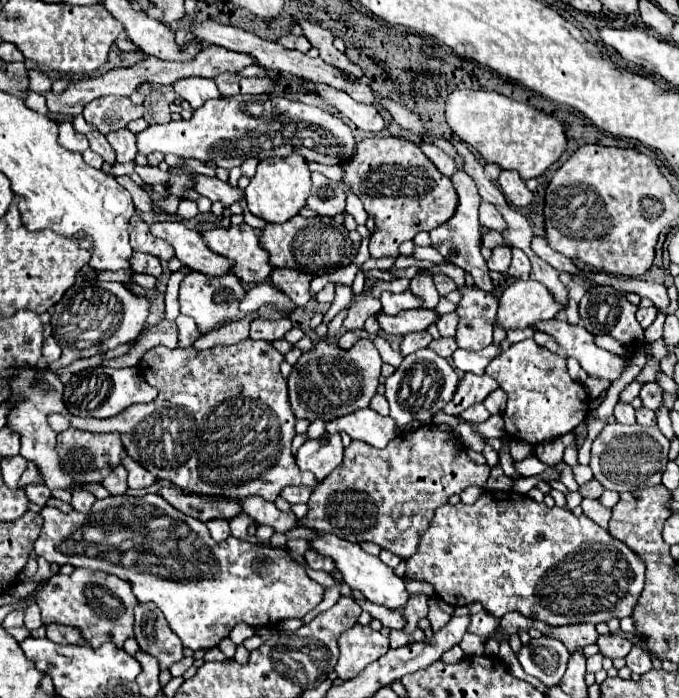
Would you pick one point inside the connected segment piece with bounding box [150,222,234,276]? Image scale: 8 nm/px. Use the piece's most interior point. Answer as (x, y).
(191, 250)

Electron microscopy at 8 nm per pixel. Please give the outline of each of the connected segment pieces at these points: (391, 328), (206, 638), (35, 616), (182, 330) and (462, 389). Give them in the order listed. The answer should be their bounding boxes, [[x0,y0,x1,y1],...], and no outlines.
[[376,308,440,336],[36,494,324,650],[24,604,42,630],[176,316,204,348],[443,374,498,416]]

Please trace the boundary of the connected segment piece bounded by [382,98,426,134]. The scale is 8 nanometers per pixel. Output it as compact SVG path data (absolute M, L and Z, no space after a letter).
M382 98L382 106L394 116L394 120L396 120L402 128L412 130L412 132L416 132L416 134L426 134L424 122L422 122L416 114L412 114L410 110L406 110L402 104L396 104L396 102L390 100L390 98Z

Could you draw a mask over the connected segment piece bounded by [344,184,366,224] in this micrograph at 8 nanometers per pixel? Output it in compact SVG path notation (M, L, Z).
M344 184L344 190L346 190L346 194L348 194L348 198L346 198L346 212L350 212L354 218L356 218L356 222L358 224L364 224L364 204L362 204L362 200Z

